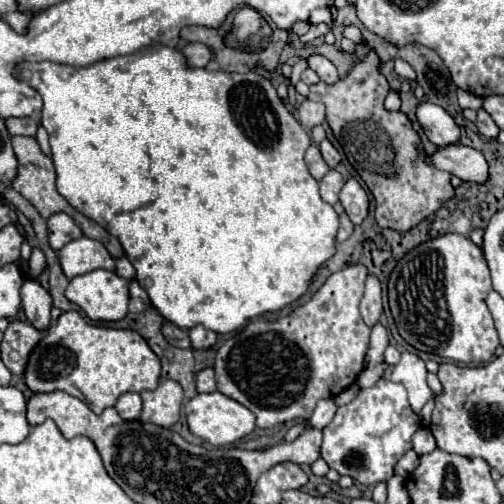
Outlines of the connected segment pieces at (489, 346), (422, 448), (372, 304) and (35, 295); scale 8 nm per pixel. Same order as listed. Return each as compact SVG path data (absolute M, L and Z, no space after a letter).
M442 235L408 251L388 279L388 303L398 333L418 351L460 363L488 363L500 345L486 297L492 291L482 249L464 235Z
M420 427L420 429L414 433L412 441L414 441L414 451L416 451L418 455L426 455L426 453L430 453L430 451L436 449L436 439L434 439L434 435L432 435L426 427Z
M370 275L366 279L366 291L364 291L364 297L362 297L362 303L360 303L360 313L362 313L362 319L368 327L376 325L380 315L382 315L380 281L374 275Z
M26 279L26 283L20 289L20 295L22 295L22 307L26 313L26 319L40 331L48 329L50 309L52 309L50 293L36 279Z

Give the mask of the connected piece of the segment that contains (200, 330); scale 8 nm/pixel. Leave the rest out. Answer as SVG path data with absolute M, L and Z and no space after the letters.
M202 325L190 329L188 333L190 333L190 339L192 339L192 347L194 349L210 349L216 343L216 333L204 329Z

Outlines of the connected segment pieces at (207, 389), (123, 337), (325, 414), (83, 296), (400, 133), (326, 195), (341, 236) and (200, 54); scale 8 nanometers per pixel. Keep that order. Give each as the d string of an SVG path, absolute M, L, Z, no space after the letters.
M202 369L196 375L196 385L198 385L198 393L214 393L216 391L216 379L214 379L214 369Z
M66 311L46 331L38 347L32 351L24 381L34 393L64 391L84 399L94 413L114 407L120 395L128 391L144 391L158 387L160 361L148 343L132 329L96 327L86 323L78 311Z
M320 399L308 423L310 423L312 427L316 427L316 429L324 429L324 427L330 423L330 419L334 417L336 409L338 409L338 407L336 407L336 403L334 403L332 399Z
M96 269L70 279L66 297L92 321L120 321L128 313L128 281L114 271Z
M370 53L352 67L346 79L334 85L320 81L310 85L310 89L318 91L320 101L326 105L326 121L334 137L376 199L376 223L404 233L452 199L454 187L450 185L450 173L438 171L426 163L420 137L408 117L400 111L384 109L384 97L390 87L378 65L376 53Z
M336 169L328 171L328 173L322 177L322 181L320 181L320 195L322 195L322 199L324 199L326 203L334 205L334 203L338 201L338 193L340 193L342 185L344 185L342 175L340 175Z
M342 213L342 215L340 215L340 229L338 229L336 239L338 239L338 241L346 241L346 239L352 235L352 229L354 229L352 221L348 219L346 213Z
M188 43L182 49L182 55L186 57L188 67L206 67L206 63L212 59L212 53L206 45L202 43Z

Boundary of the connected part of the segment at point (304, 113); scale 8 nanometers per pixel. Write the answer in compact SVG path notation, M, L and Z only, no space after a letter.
M306 99L300 107L298 107L298 121L306 127L312 129L316 125L320 125L324 121L324 105L320 101L310 101Z

